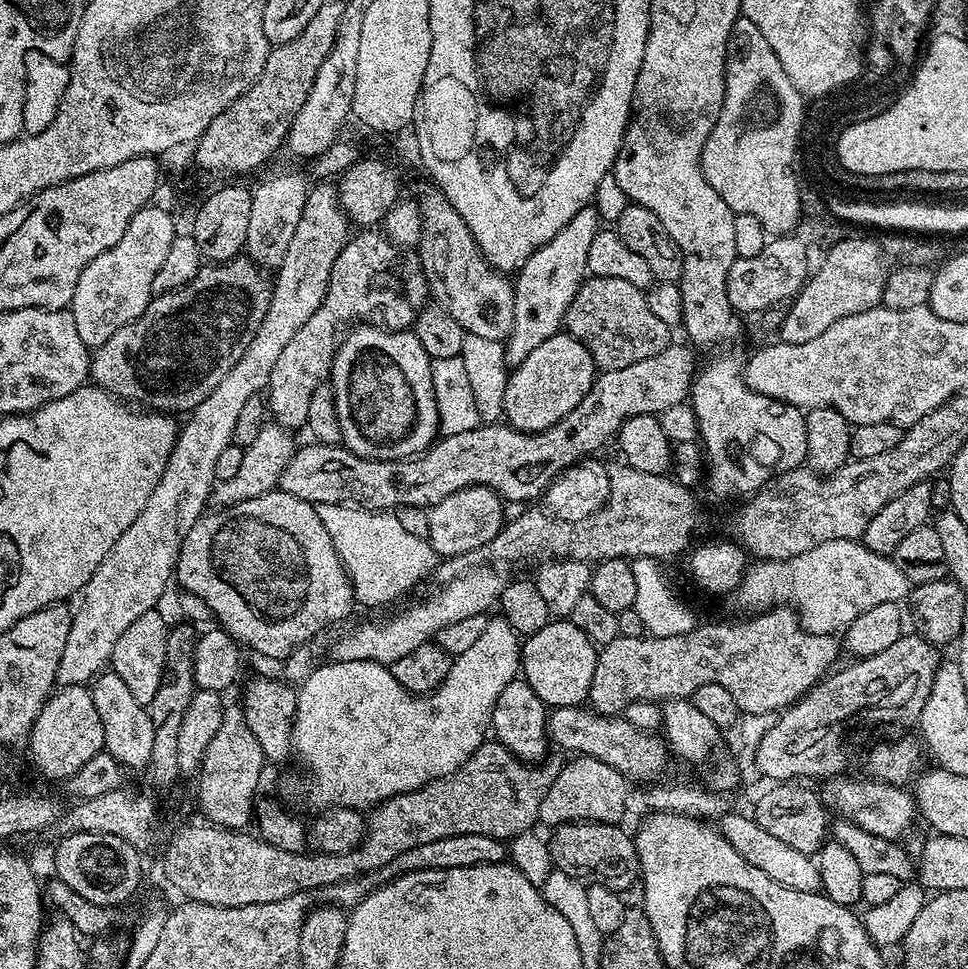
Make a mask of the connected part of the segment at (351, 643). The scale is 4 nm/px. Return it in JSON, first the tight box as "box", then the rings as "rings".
{"box":[335,566,506,666],"rings":[[[492,566],[470,568],[458,578],[447,581],[441,592],[392,616],[389,620],[380,620],[377,624],[360,624],[352,628],[336,644],[335,659],[342,662],[362,662],[373,660],[375,664],[390,666],[398,662],[410,650],[418,650],[418,646],[429,643],[442,630],[442,626],[450,626],[450,622],[462,622],[462,618],[474,618],[487,613],[487,608],[495,609],[500,596],[504,592],[506,576],[503,571]]]}

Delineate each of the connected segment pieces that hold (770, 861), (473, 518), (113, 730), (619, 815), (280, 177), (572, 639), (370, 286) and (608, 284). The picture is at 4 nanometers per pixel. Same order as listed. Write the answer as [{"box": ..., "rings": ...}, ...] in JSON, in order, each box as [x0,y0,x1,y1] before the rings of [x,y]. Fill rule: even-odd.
[{"box":[718,810,820,892],"rings":[[[737,810],[725,813],[718,820],[718,830],[742,854],[742,858],[750,866],[758,866],[766,878],[774,878],[778,886],[786,886],[790,890],[799,892],[820,892],[820,866],[813,857],[802,854],[802,850],[794,850],[794,846],[786,842],[778,842],[778,837],[762,830],[758,822],[751,815],[743,816]]]},{"box":[427,486,506,558],"rings":[[[474,486],[458,490],[454,494],[450,494],[450,498],[442,498],[442,502],[427,509],[429,514],[427,541],[440,558],[460,556],[464,552],[481,548],[489,537],[498,535],[501,528],[504,527],[506,523],[504,508],[506,508],[505,501],[489,488]],[[468,524],[472,524],[472,544],[468,541]],[[484,524],[488,524],[488,528]]]},{"box":[90,670,154,769],"rings":[[[104,670],[91,681],[90,691],[94,710],[98,710],[98,718],[102,718],[104,731],[104,751],[119,762],[121,768],[147,769],[150,750],[154,750],[154,722],[150,718],[147,707],[130,694],[130,689],[111,670]]]},{"box":[539,755,629,826],"rings":[[[577,755],[561,767],[546,798],[542,798],[539,823],[555,826],[577,820],[593,820],[599,824],[620,824],[628,808],[628,787],[629,781],[613,766],[600,762],[598,758]]]},{"box":[246,172,310,270],"rings":[[[276,172],[273,176],[266,177],[257,188],[251,189],[250,226],[246,229],[248,239],[246,255],[256,264],[275,270],[279,268],[282,258],[286,258],[290,238],[294,238],[298,218],[302,218],[302,210],[306,206],[310,187],[305,173],[300,172]]]},{"box":[522,618,597,709],"rings":[[[556,618],[523,641],[522,679],[532,687],[534,694],[538,694],[538,698],[542,698],[542,702],[549,709],[583,705],[588,700],[588,691],[592,688],[597,655],[597,645],[590,638],[586,638],[586,634],[582,634],[582,630],[578,630],[578,626],[574,626],[571,619]]]},{"box":[266,230,429,430],"rings":[[[360,230],[351,237],[344,249],[334,258],[334,266],[330,270],[328,279],[328,293],[324,295],[324,301],[314,314],[310,314],[309,320],[302,325],[302,330],[294,333],[294,338],[286,342],[282,354],[278,357],[278,363],[270,373],[270,382],[266,389],[266,408],[271,419],[280,427],[289,430],[303,429],[308,422],[310,414],[310,394],[318,390],[320,384],[325,383],[332,375],[332,360],[336,357],[338,347],[338,335],[340,324],[352,320],[355,316],[364,316],[365,321],[378,324],[381,328],[393,330],[408,330],[415,325],[416,316],[429,303],[428,279],[420,265],[420,257],[415,251],[401,251],[393,244],[383,231]]]},{"box":[563,275,670,372],"rings":[[[589,275],[570,302],[563,327],[568,335],[584,343],[597,369],[605,372],[622,370],[622,366],[642,362],[642,358],[654,358],[670,343],[670,327],[650,310],[645,289],[617,276]]]}]

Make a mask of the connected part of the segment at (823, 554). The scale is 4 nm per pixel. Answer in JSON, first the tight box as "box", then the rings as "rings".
{"box":[740,540,909,636],"rings":[[[860,540],[822,542],[822,546],[789,560],[761,560],[753,565],[740,582],[741,606],[752,614],[787,606],[800,617],[804,629],[819,636],[843,633],[854,618],[882,606],[882,602],[900,604],[909,599],[908,579],[898,570],[895,559],[871,552]]]}

